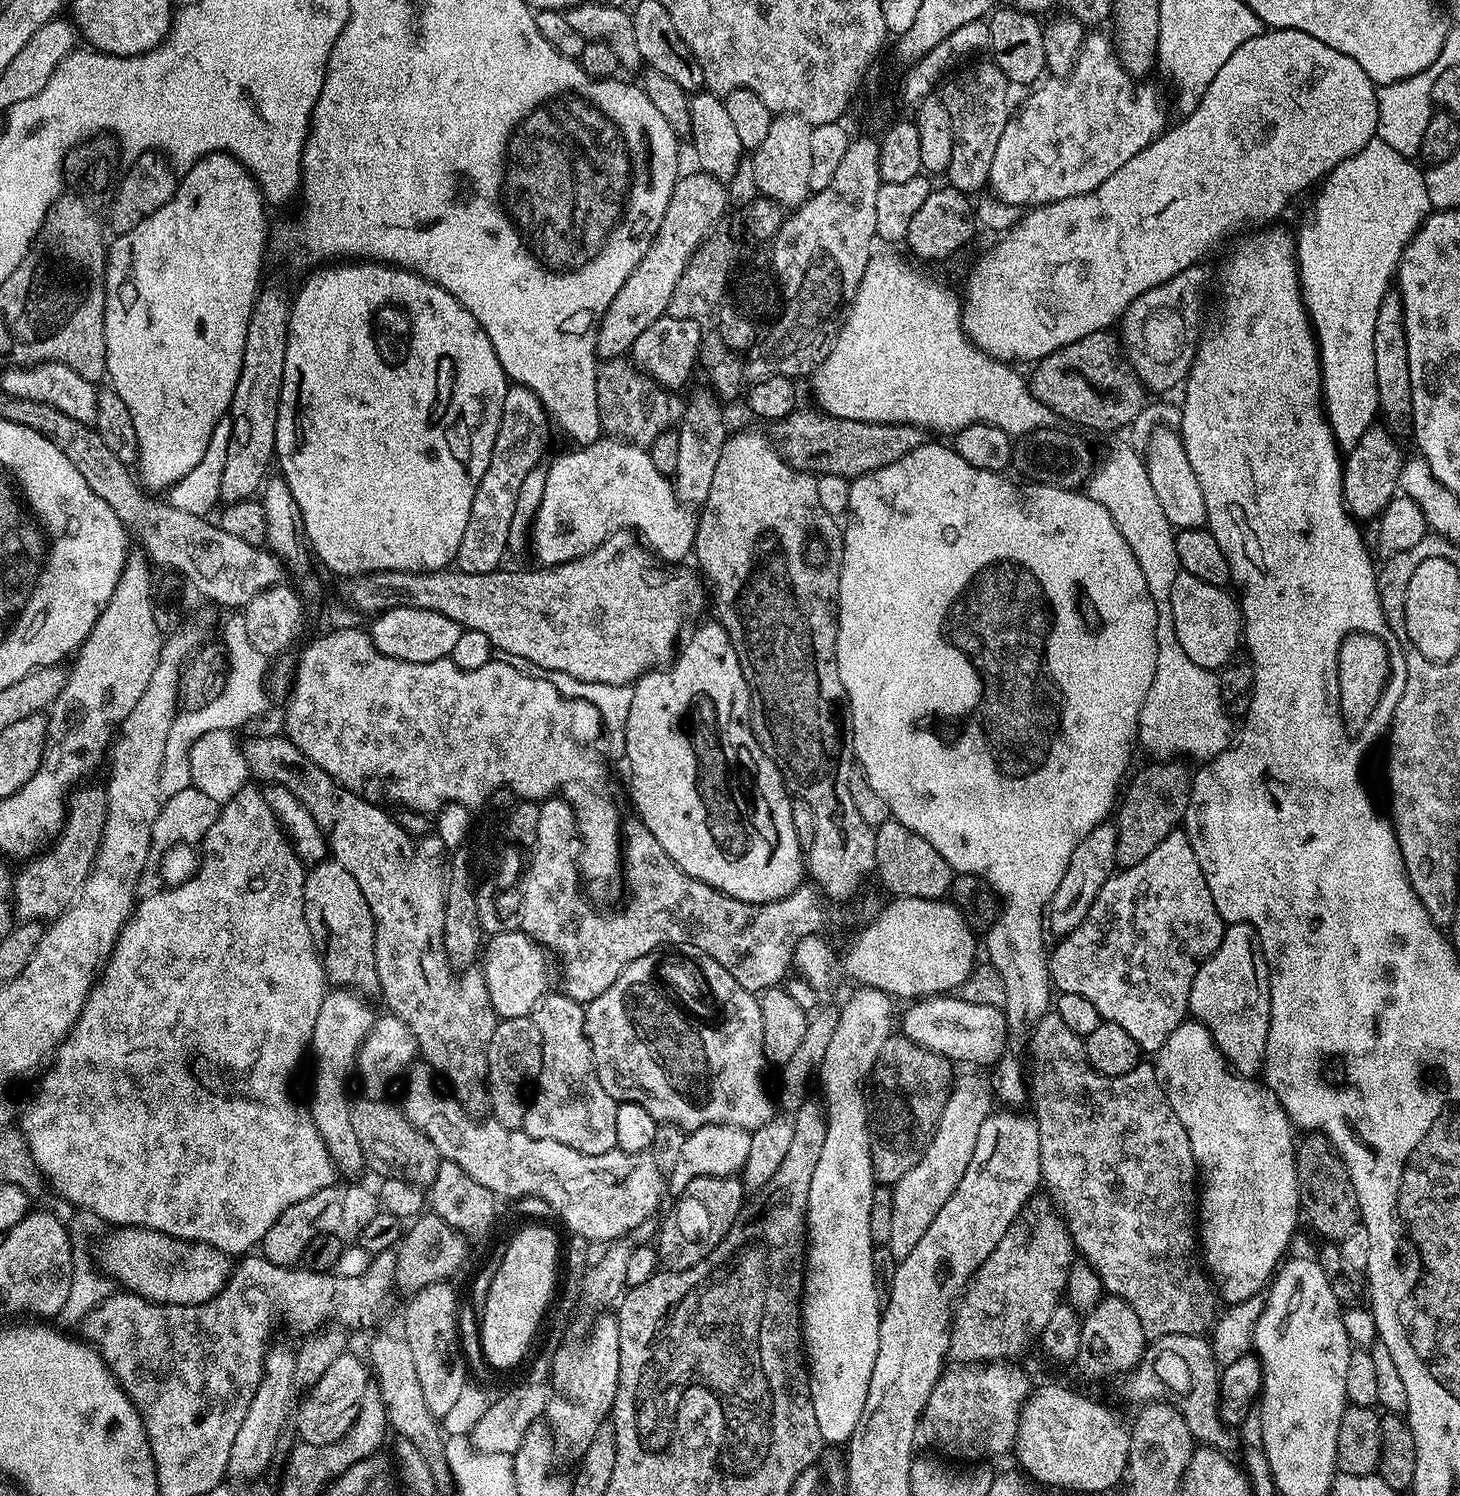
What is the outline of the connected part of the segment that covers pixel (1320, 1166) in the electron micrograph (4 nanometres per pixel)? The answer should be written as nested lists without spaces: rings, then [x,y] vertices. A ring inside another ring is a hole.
[[[1308,1134],[1303,1137],[1305,1140],[1302,1139],[1297,1143],[1296,1146],[1296,1173],[1298,1174],[1298,1190],[1300,1191],[1300,1207],[1302,1209],[1302,1216],[1305,1221],[1309,1220],[1312,1223],[1312,1228],[1314,1231],[1317,1232],[1320,1236],[1325,1236],[1325,1241],[1328,1242],[1341,1242],[1344,1240],[1348,1234],[1358,1224],[1360,1220],[1360,1203],[1358,1202],[1358,1198],[1356,1197],[1356,1191],[1354,1190],[1354,1186],[1350,1182],[1350,1174],[1348,1173],[1348,1168],[1344,1165],[1343,1160],[1341,1160],[1340,1156],[1336,1153],[1335,1148],[1333,1148],[1332,1143],[1328,1141],[1328,1137],[1323,1134]]]

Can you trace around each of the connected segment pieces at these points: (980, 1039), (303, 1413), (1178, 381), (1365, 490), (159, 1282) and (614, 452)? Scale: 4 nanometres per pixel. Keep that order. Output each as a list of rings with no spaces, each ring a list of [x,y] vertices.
[[[952,994],[936,995],[914,1003],[904,1014],[902,1034],[910,1042],[944,1056],[957,1065],[995,1065],[1005,1055],[1010,1029],[1003,1011],[994,1006],[974,1006]]]
[[[353,1354],[339,1356],[330,1368],[318,1378],[314,1387],[307,1389],[304,1401],[300,1404],[300,1413],[296,1416],[296,1428],[300,1431],[299,1439],[306,1444],[329,1444],[335,1440],[340,1440],[352,1429],[352,1424],[356,1420],[356,1410],[360,1406],[360,1400],[364,1397],[365,1390],[370,1386],[370,1372],[365,1361],[360,1360]]]
[[[1191,264],[1182,270],[1182,274],[1174,274],[1174,278],[1134,298],[1120,317],[1118,344],[1123,359],[1149,393],[1179,389],[1188,379],[1188,371],[1196,357],[1196,345],[1202,335],[1200,311],[1204,308],[1204,287],[1207,284],[1208,272],[1204,266]]]
[[[1365,427],[1360,441],[1343,457],[1344,466],[1344,507],[1348,515],[1357,521],[1375,521],[1384,508],[1397,495],[1400,487],[1400,471],[1406,459],[1406,453],[1400,449],[1401,441],[1387,428]]]
[[[116,1226],[100,1244],[98,1268],[121,1289],[156,1304],[205,1304],[218,1295],[232,1275],[233,1261],[209,1244],[175,1240],[149,1228]]]
[[[601,438],[572,451],[576,452],[558,457],[546,468],[546,488],[530,529],[530,549],[536,555],[537,565],[565,564],[582,558],[610,534],[621,530],[631,530],[653,553],[656,551],[664,560],[680,560],[687,552],[689,555],[693,551],[697,513],[680,504],[673,481],[658,473],[648,450],[639,444],[629,444],[626,440]]]

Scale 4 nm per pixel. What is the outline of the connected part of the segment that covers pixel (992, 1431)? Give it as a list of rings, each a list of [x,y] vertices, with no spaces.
[[[985,1362],[949,1367],[941,1375],[934,1390],[930,1390],[930,1398],[920,1416],[918,1428],[922,1433],[923,1443],[925,1440],[930,1447],[941,1452],[937,1452],[941,1457],[952,1462],[988,1462],[991,1456],[1004,1456],[1007,1452],[1009,1455],[1016,1446],[1020,1411],[1024,1409],[1024,1402],[1030,1395],[1030,1387],[1028,1388],[1028,1380],[1024,1377],[1023,1370],[1011,1368],[1012,1366],[1008,1362]]]

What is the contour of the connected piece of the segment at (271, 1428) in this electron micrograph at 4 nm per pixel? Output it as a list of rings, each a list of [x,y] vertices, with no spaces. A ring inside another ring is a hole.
[[[273,1343],[264,1356],[263,1374],[259,1380],[258,1390],[251,1399],[246,1415],[238,1428],[230,1448],[230,1462],[228,1473],[236,1480],[238,1478],[254,1478],[265,1472],[274,1456],[280,1436],[286,1424],[292,1392],[295,1391],[294,1370],[296,1369],[296,1355],[293,1347]]]

